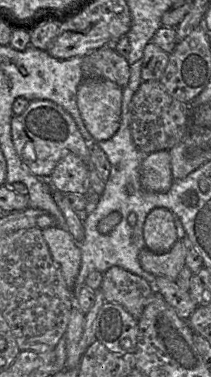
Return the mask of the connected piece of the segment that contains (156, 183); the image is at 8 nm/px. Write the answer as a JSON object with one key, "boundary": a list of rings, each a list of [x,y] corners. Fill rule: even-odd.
{"boundary":[[[160,150],[146,155],[139,172],[143,189],[150,192],[167,192],[173,182],[169,151]]]}

